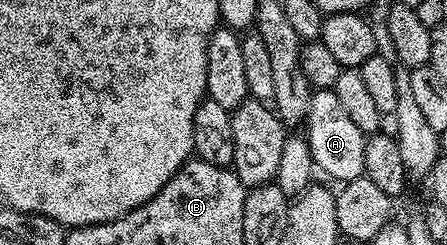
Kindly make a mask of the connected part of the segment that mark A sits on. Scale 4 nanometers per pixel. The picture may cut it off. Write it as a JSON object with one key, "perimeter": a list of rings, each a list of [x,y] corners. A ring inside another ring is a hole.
{"perimeter":[[[316,89],[312,93],[305,119],[305,137],[316,167],[322,173],[324,170],[329,177],[336,178],[336,183],[352,182],[364,177],[367,135],[357,128],[357,124],[353,124],[344,106],[337,101],[334,89]]]}

